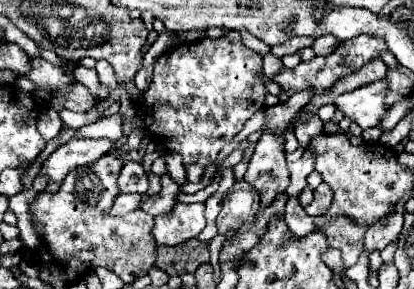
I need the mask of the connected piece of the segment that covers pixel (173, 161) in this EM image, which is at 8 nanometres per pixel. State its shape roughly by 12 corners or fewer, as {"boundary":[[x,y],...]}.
{"boundary":[[169,152],[164,159],[171,179],[186,183],[185,168],[178,153]]}

